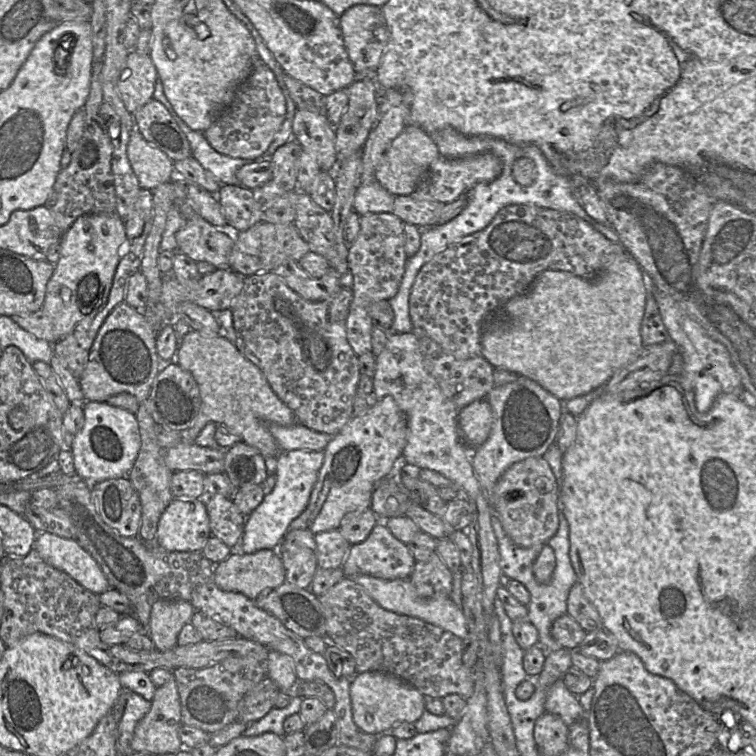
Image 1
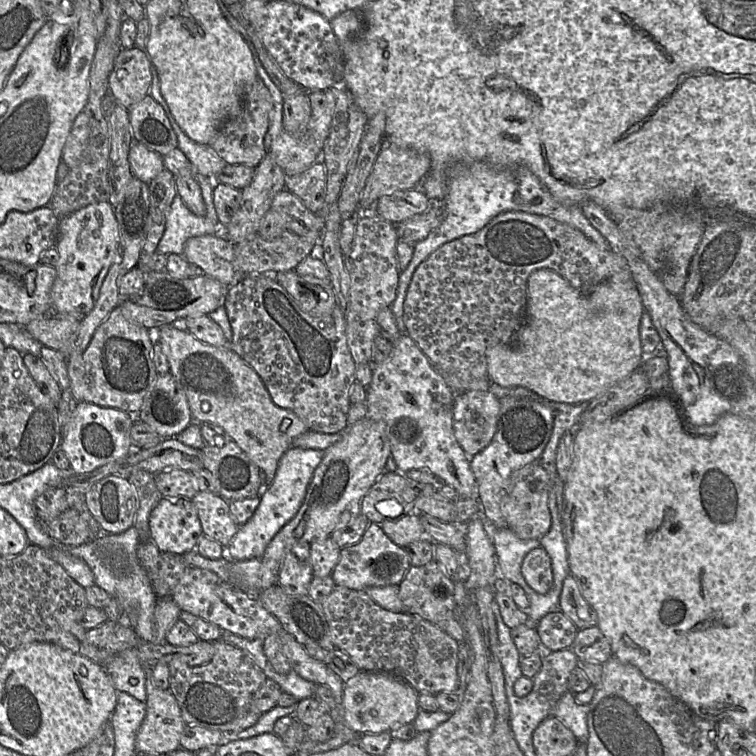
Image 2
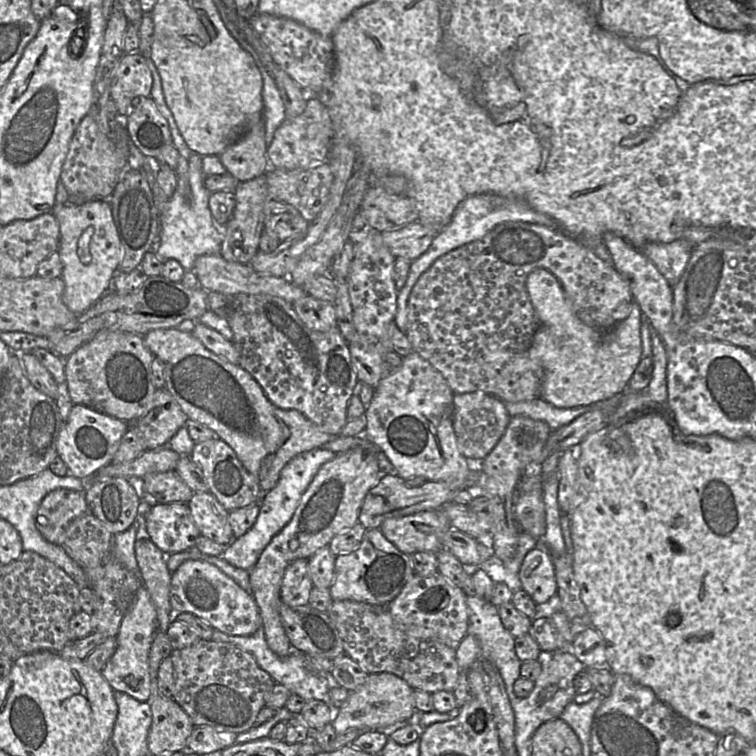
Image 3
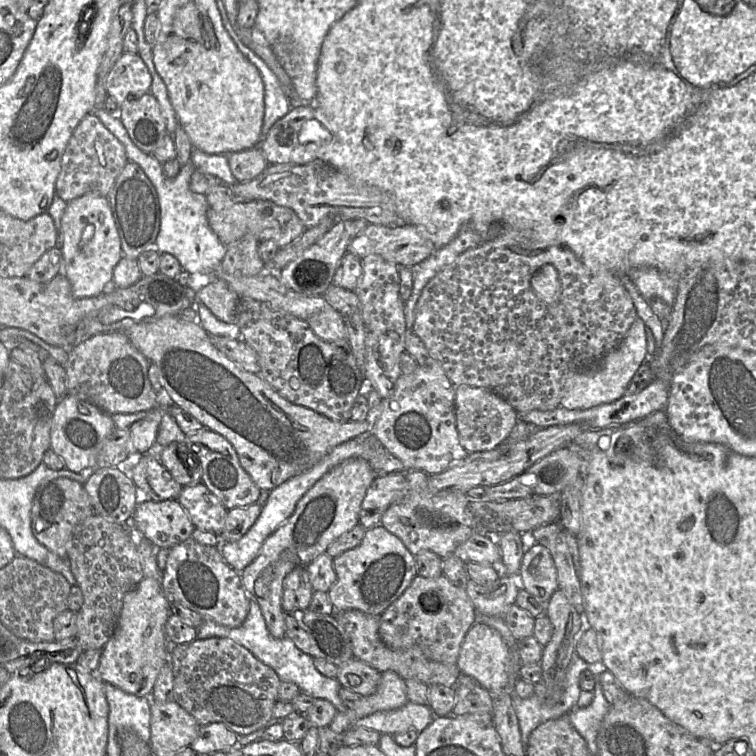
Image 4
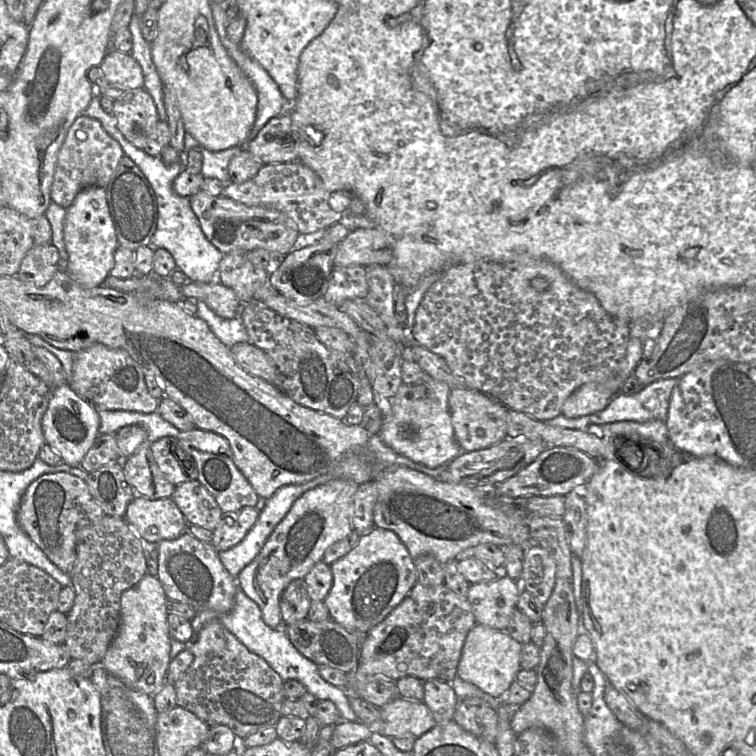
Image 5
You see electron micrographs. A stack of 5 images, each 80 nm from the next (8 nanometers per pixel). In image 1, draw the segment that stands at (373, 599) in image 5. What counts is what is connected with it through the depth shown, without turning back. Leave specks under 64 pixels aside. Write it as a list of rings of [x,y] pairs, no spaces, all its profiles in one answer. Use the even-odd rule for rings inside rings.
[[[378,522],[369,536],[358,544],[351,545],[342,565],[345,577],[370,575],[381,579],[394,580],[409,578],[416,561],[407,544],[398,540],[384,522]]]

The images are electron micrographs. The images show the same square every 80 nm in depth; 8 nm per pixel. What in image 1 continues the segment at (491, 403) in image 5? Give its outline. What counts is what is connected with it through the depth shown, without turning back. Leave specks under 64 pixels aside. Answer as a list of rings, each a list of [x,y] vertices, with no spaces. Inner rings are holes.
[[[486,399],[476,400],[459,410],[458,429],[465,446],[475,450],[489,437],[493,427],[493,415]]]

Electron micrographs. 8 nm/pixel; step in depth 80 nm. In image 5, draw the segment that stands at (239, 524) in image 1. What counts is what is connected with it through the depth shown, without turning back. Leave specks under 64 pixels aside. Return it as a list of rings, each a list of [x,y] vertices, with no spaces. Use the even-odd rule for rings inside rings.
[[[197,480],[177,485],[170,498],[190,525],[213,531],[223,517],[214,497]]]

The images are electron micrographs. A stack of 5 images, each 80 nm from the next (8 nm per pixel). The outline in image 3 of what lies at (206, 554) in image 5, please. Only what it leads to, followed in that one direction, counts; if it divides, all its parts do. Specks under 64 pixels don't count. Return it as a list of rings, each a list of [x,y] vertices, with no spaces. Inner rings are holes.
[[[186,560],[171,574],[170,605],[174,612],[192,613],[214,629],[232,636],[250,636],[263,626],[252,594],[219,568],[202,560]]]

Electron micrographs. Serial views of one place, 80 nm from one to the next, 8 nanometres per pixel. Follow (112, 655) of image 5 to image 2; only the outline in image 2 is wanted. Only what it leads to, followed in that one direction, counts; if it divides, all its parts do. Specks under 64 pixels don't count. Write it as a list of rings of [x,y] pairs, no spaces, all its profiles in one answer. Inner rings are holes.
[[[130,648],[116,654],[105,670],[117,691],[126,692],[141,702],[146,702],[146,677],[138,659],[139,649]]]

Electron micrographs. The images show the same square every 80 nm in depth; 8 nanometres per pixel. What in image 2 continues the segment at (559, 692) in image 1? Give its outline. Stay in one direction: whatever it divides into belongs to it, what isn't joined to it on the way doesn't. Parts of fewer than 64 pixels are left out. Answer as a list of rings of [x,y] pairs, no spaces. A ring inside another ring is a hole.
[[[568,690],[558,700],[551,716],[557,717],[569,728],[579,743],[586,743],[588,739],[587,717],[589,710],[589,705],[577,703],[573,692]]]

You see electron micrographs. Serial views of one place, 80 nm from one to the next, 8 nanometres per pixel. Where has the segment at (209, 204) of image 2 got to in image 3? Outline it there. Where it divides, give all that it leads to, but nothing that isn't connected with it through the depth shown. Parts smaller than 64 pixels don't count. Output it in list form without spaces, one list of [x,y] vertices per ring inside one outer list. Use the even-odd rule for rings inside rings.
[[[191,154],[188,163],[191,199],[175,190],[160,213],[160,237],[154,250],[161,260],[174,258],[188,271],[193,269],[197,257],[204,254],[220,254],[225,225],[217,223],[212,216],[209,207],[211,192],[205,188],[204,178],[206,175],[224,173],[227,173],[227,170],[219,156]]]

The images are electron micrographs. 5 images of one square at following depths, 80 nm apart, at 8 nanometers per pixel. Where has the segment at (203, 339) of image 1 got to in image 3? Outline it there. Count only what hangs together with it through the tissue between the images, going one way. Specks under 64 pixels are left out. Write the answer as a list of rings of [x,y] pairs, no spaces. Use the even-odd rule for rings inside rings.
[[[177,327],[161,328],[149,331],[143,335],[143,339],[149,351],[163,362],[164,387],[184,413],[189,419],[212,429],[217,437],[224,440],[235,451],[244,467],[257,478],[263,491],[269,491],[276,486],[282,469],[294,457],[322,448],[335,437],[321,431],[300,411],[275,406],[249,372],[209,350],[192,332],[181,331]]]

